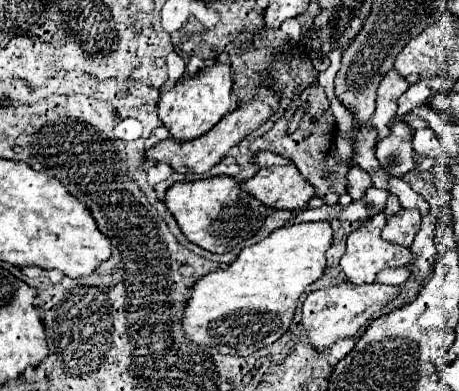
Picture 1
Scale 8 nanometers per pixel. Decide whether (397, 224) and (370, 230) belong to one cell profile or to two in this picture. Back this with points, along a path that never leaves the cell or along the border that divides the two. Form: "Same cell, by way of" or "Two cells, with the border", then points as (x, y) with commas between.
Two cells, with the border (387, 218), (385, 227), (381, 230), (382, 239), (385, 239), (386, 241), (389, 241), (393, 244), (403, 245), (404, 247), (410, 248)

